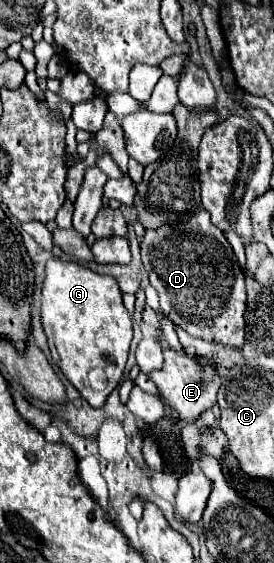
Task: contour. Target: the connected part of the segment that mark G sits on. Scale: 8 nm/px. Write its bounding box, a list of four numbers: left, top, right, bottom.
[41,258,133,408]

